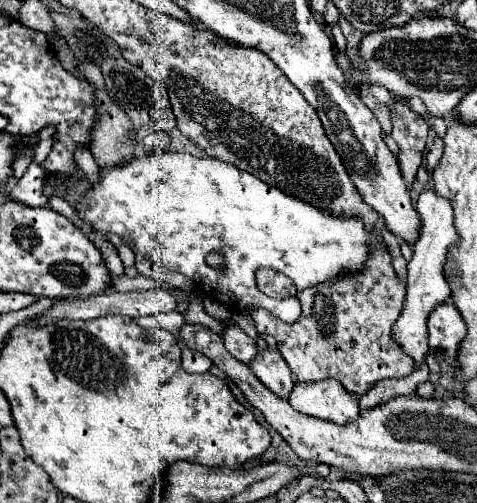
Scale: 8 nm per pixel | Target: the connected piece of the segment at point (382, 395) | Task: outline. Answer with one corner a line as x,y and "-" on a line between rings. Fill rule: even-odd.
428,366
416,368
410,376
406,376
404,380
382,380
374,386
374,390
370,390
364,398
360,398
360,410
370,410
374,406
380,406
388,400
392,400
394,396
402,396
402,394
412,394
416,390
418,384
426,382
430,374

